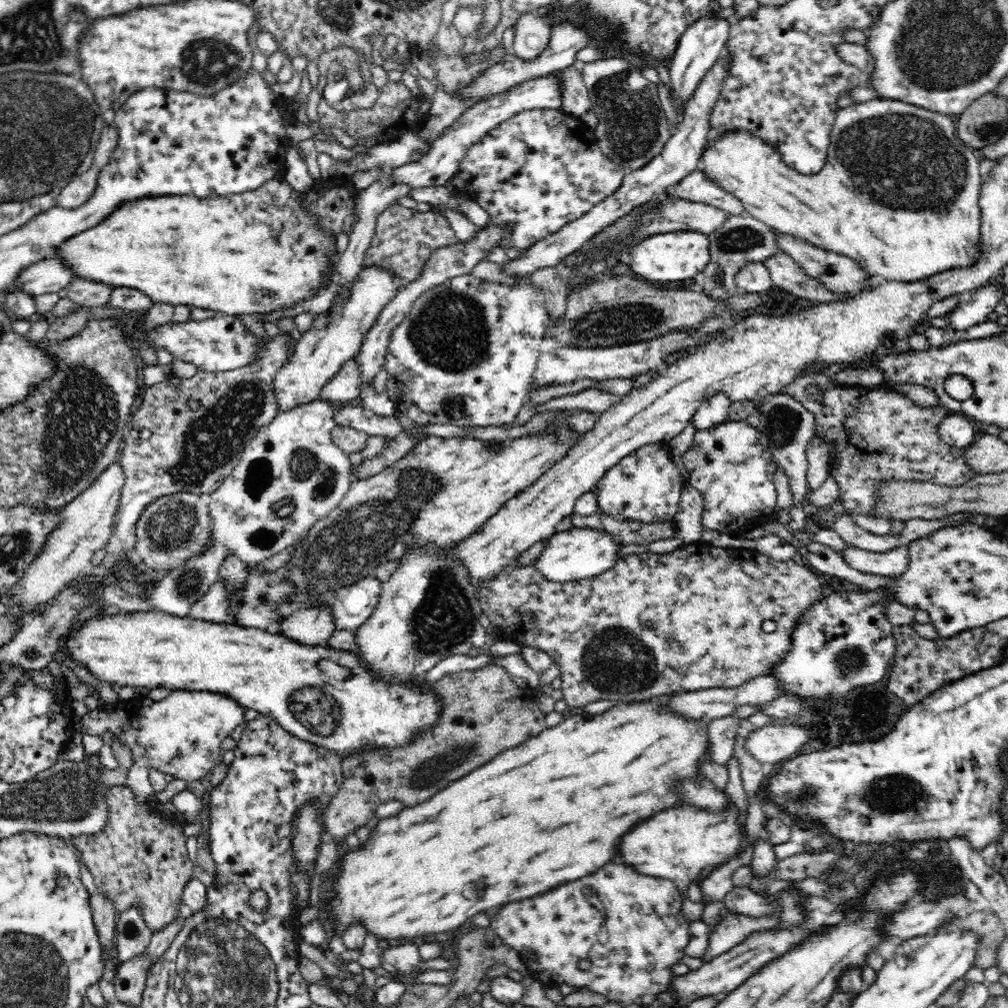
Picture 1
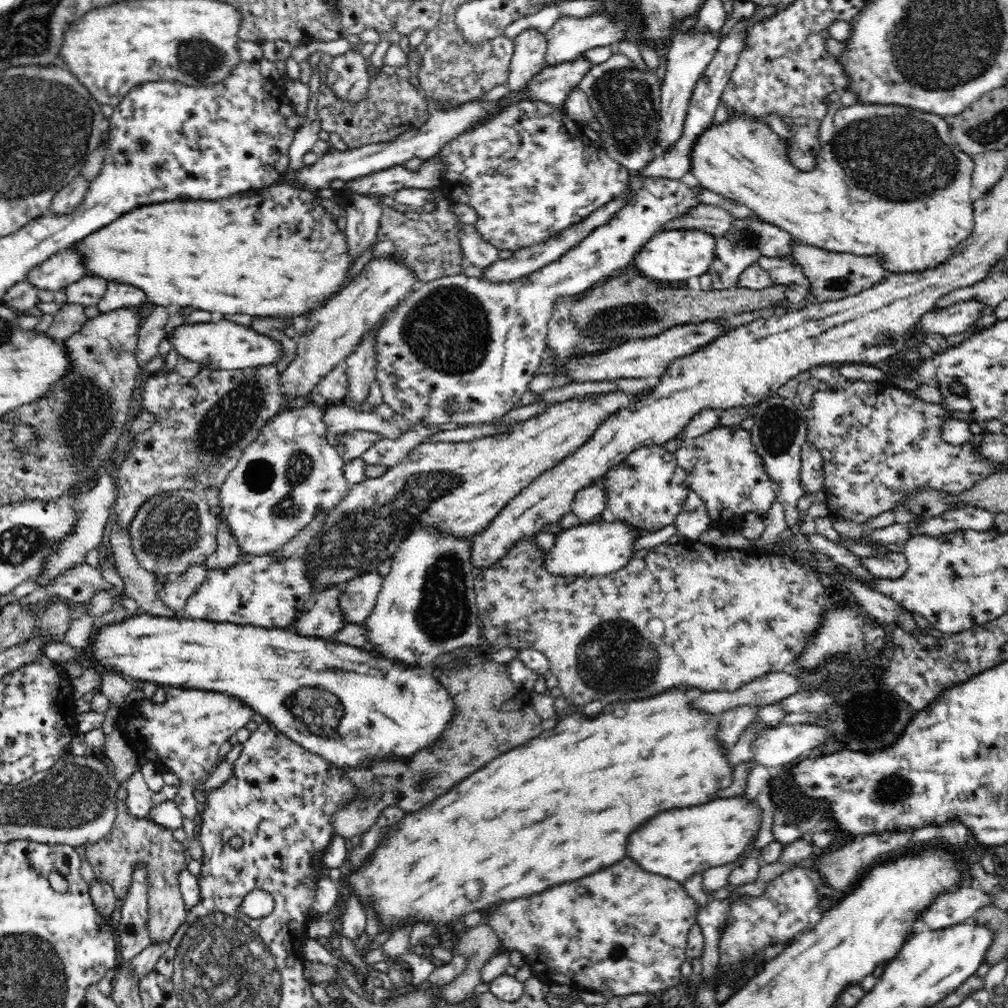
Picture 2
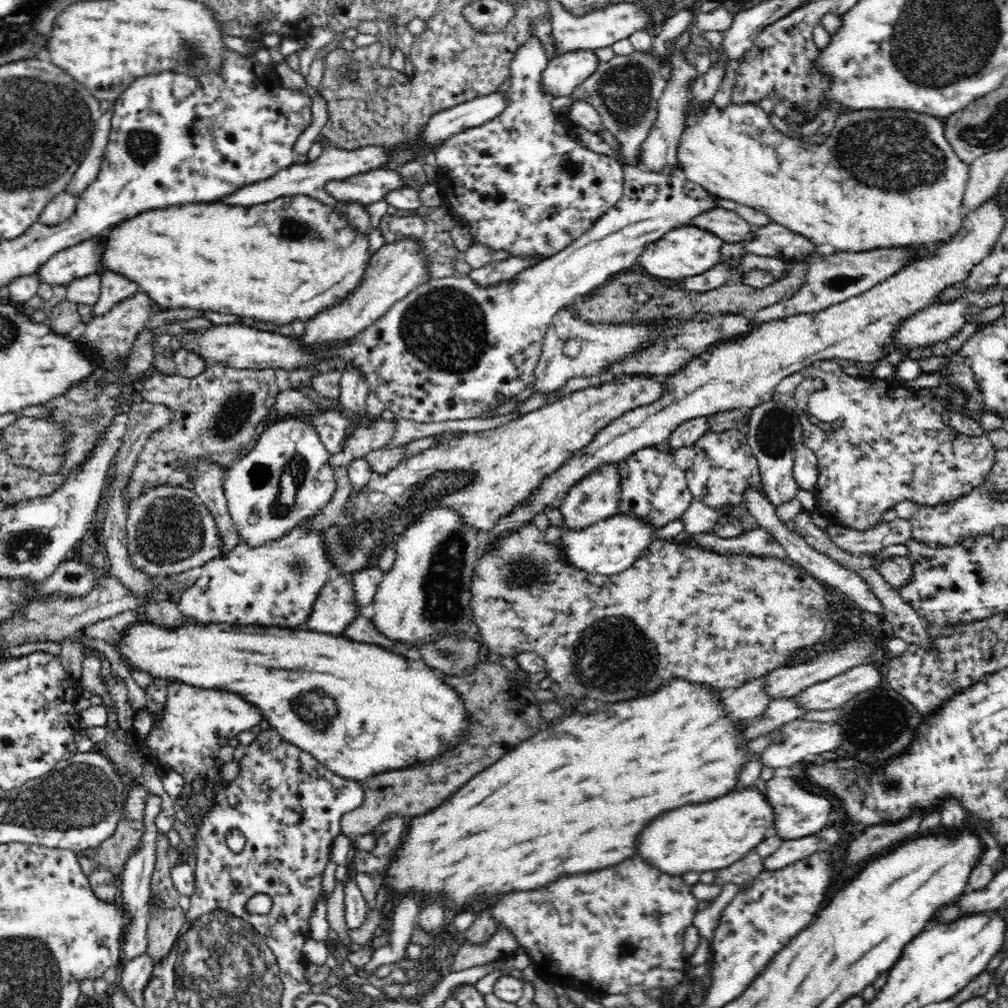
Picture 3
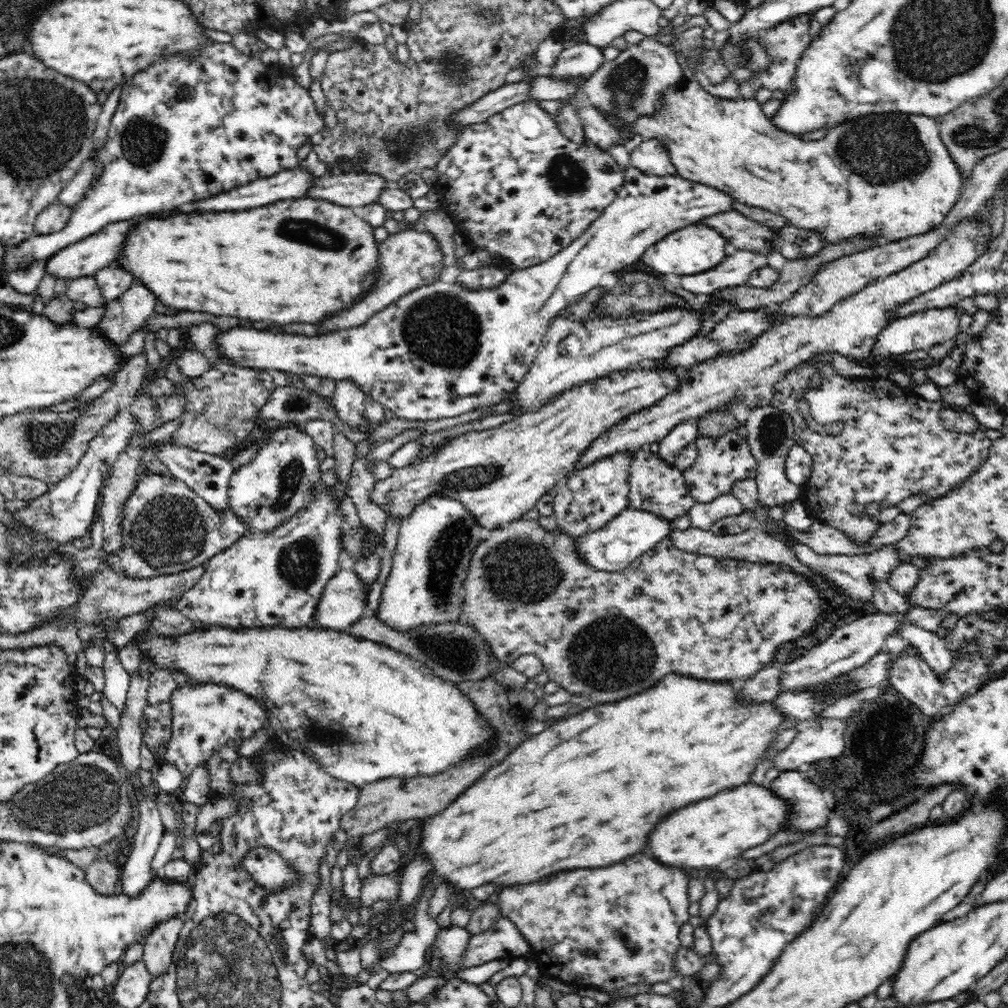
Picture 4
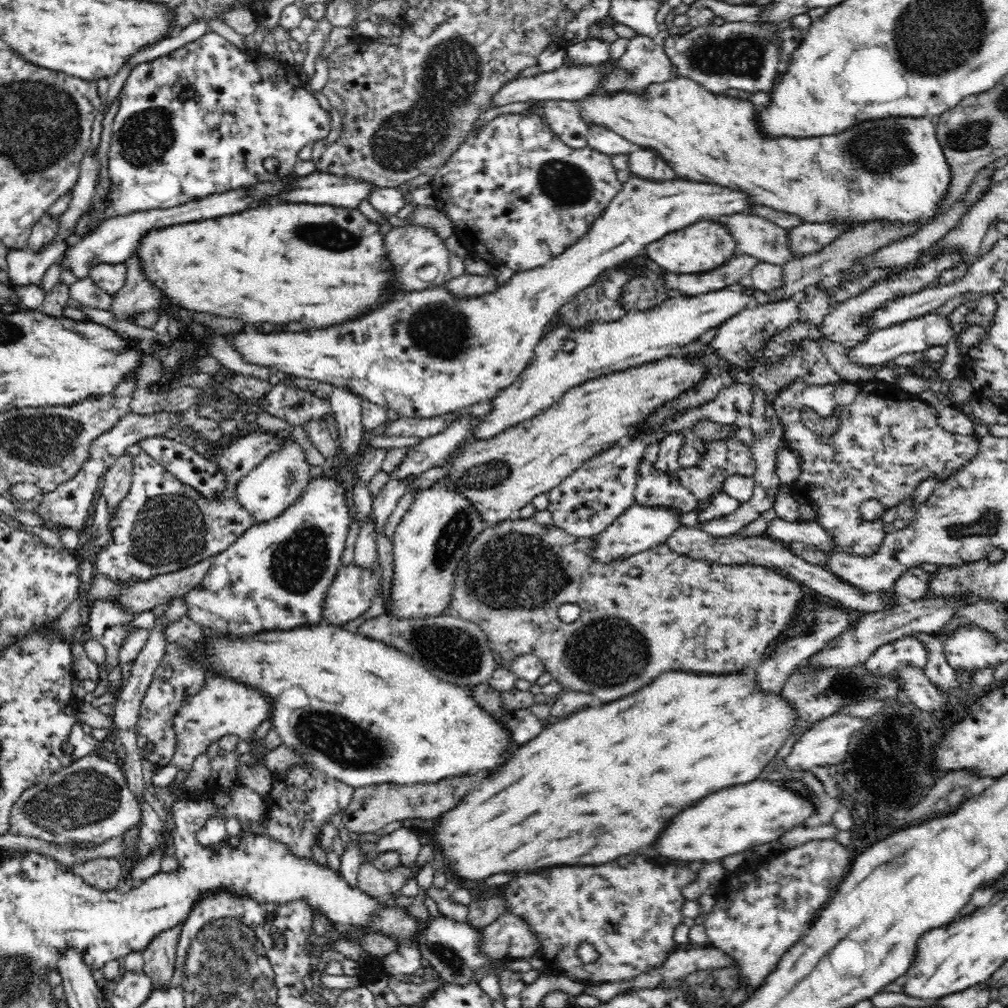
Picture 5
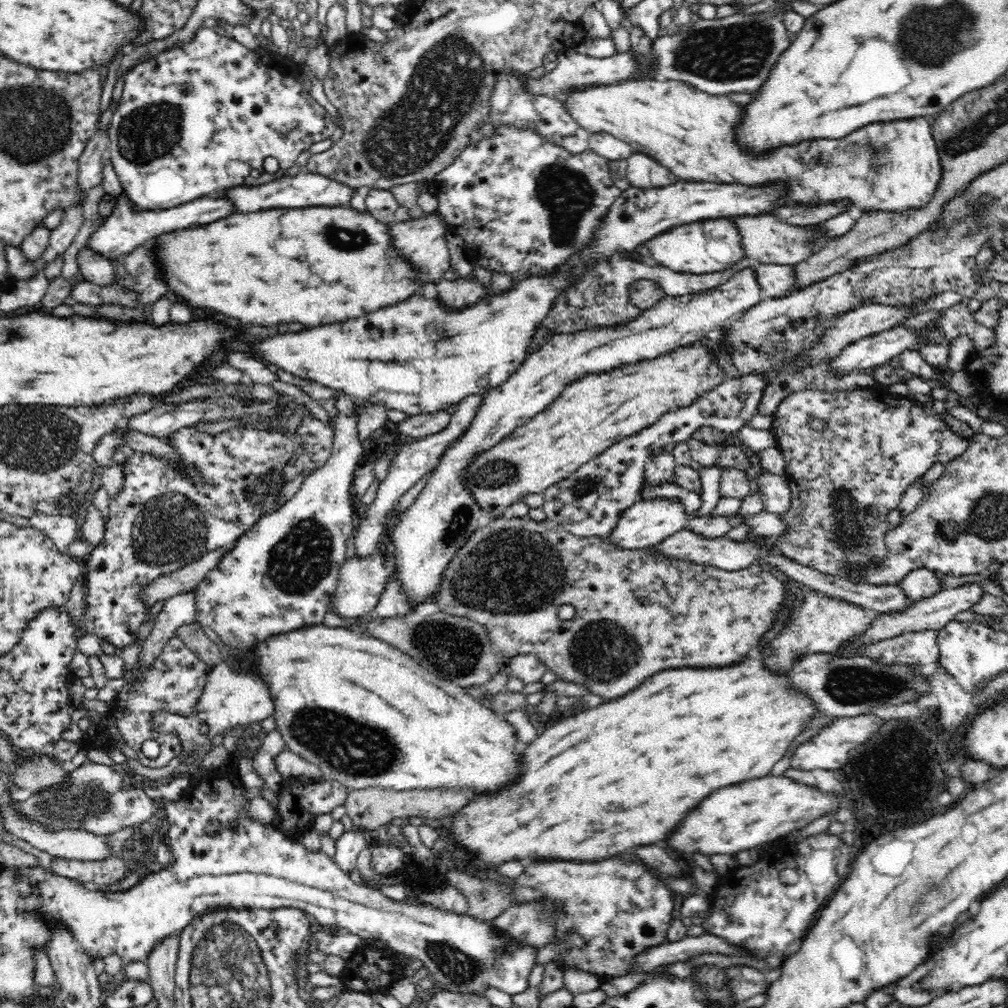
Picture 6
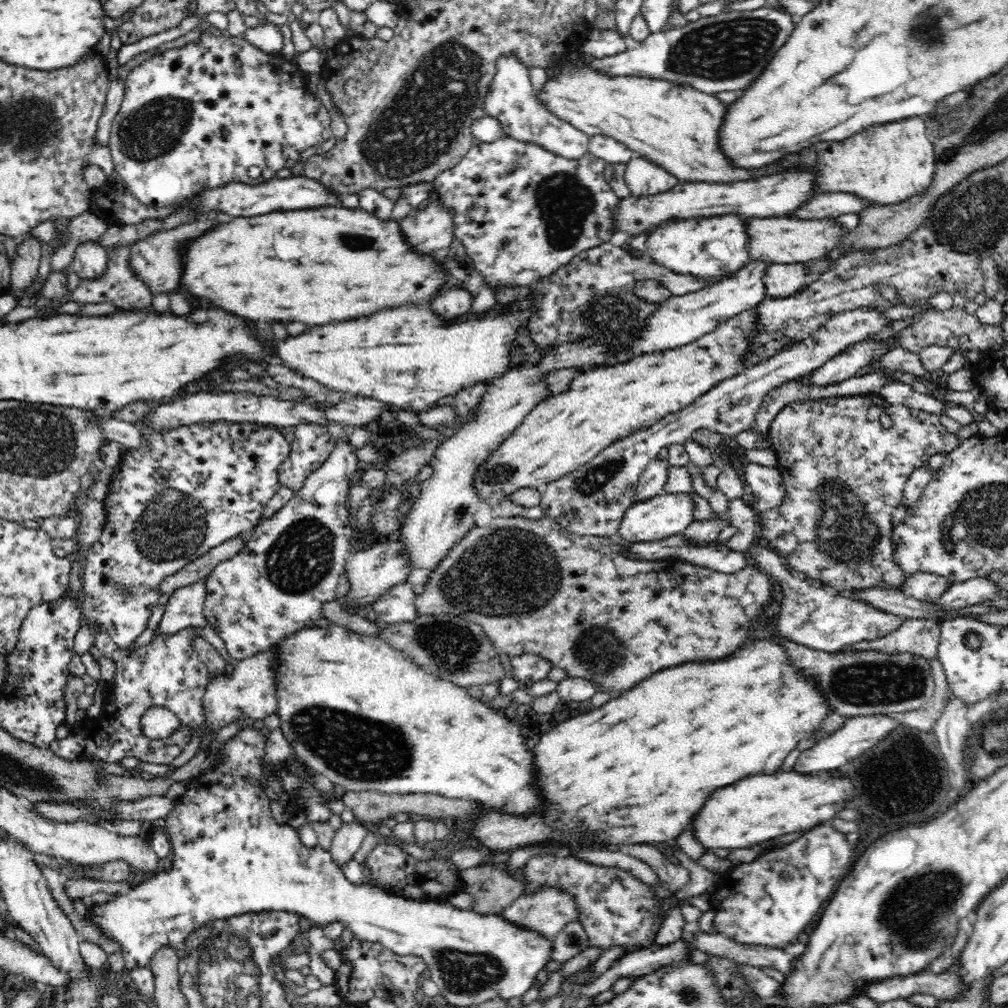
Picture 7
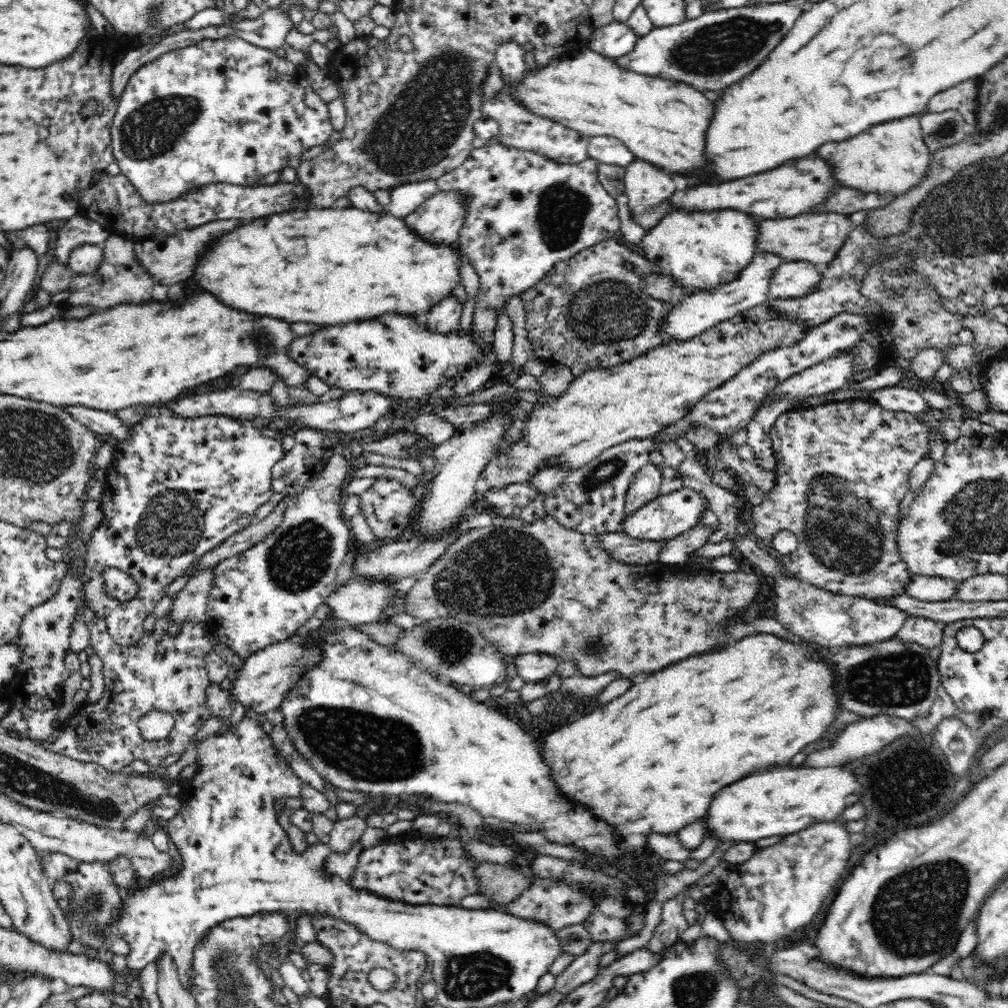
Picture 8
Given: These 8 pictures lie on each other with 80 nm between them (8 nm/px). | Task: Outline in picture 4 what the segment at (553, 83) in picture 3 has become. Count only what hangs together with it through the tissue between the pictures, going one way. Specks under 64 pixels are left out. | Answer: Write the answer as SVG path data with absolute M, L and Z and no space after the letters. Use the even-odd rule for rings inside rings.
M587 42L566 45L560 53L557 65L551 68L556 78L588 78L606 62L603 49Z

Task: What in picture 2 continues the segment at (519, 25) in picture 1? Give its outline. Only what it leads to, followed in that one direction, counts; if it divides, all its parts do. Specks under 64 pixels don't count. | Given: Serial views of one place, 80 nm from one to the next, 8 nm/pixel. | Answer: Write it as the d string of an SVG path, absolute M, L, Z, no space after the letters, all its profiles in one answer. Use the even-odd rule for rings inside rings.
M533 29L522 31L513 39L514 50L506 86L511 90L506 96L508 106L498 111L488 122L482 122L447 142L438 152L444 163L441 177L441 196L451 204L466 204L473 208L477 220L472 224L478 240L484 239L500 250L516 251L539 245L583 223L594 211L616 200L628 188L629 170L618 164L604 149L586 146L572 140L564 128L562 109L544 101L520 99L529 82L544 67L547 38Z

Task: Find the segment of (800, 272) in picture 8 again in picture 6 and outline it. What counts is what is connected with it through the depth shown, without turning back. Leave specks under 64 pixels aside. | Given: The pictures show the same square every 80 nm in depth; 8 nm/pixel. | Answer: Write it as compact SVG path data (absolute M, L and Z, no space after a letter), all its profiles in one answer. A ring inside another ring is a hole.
M754 263L760 288L774 299L786 297L797 288L793 265Z

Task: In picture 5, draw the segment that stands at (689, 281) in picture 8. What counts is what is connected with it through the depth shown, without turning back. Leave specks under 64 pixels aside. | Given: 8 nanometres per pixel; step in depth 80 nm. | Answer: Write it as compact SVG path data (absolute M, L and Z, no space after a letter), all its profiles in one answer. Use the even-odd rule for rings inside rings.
M702 220L680 230L669 232L660 240L648 244L643 253L656 262L662 271L678 275L697 275L702 271L711 271L726 264L728 260L736 256L735 250L735 238L725 224L716 220Z

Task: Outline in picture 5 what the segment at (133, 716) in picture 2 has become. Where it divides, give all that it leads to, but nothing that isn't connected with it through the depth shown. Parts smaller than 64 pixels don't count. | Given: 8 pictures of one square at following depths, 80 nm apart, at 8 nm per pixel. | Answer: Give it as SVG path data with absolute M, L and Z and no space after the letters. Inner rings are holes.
M221 672L208 674L202 690L187 698L171 720L177 741L172 764L189 773L196 756L207 750L214 740L219 741L226 734L246 740L264 720L270 719L270 713L271 704L257 688L228 678Z

